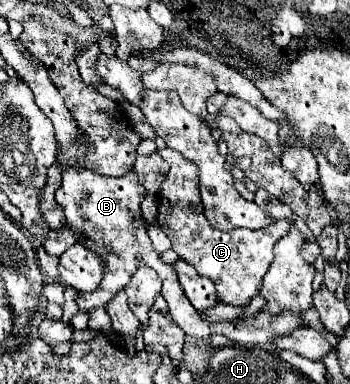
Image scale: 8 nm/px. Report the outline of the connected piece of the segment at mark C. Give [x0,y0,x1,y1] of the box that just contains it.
[157,148,293,306]

